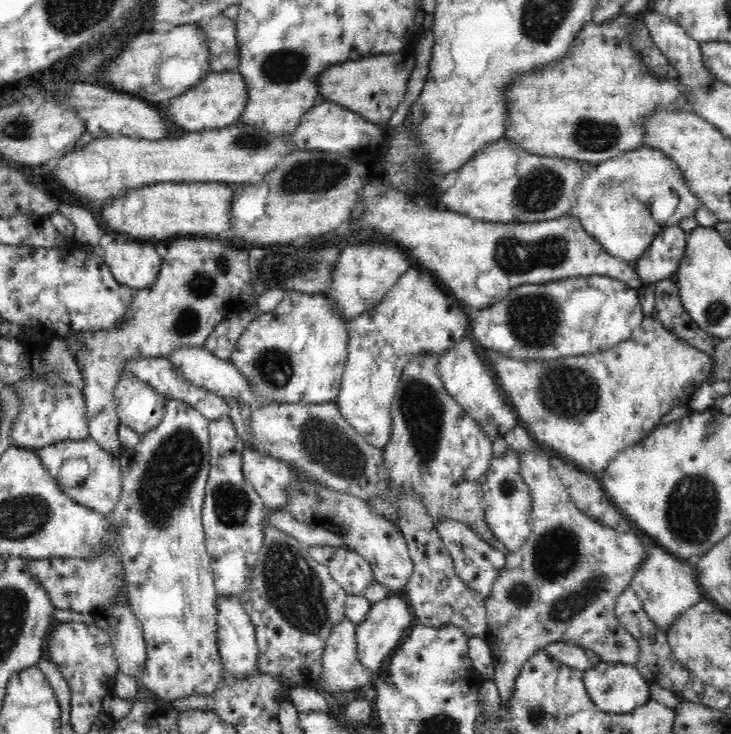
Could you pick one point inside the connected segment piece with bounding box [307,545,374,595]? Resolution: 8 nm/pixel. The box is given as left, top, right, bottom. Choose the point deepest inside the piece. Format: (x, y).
(353, 573)

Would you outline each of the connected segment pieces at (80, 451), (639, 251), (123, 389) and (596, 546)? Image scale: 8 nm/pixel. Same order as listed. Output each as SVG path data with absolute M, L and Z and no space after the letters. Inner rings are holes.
M90 436L82 440L56 441L36 452L50 476L68 497L108 518L113 514L122 492L122 457L111 456Z
M645 145L630 150L621 157L593 164L593 169L578 184L575 195L575 204L570 214L578 218L584 230L594 237L608 254L621 258L634 269L640 256L646 254L657 234L666 227L678 225L683 218L695 216L695 210L703 205L703 202L690 190L689 184L686 184L678 165L662 151Z
M131 372L120 377L114 390L120 422L138 434L156 429L165 413L166 396L154 391L150 384L140 381Z
M542 448L536 449L535 451L536 452L528 452L528 450L526 450L526 452L518 452L520 460L520 476L528 485L533 502L533 509L531 512L533 517L532 532L520 548L505 553L506 564L502 570L499 570L498 576L495 578L495 581L491 586L490 596L485 599L485 606L488 615L488 630L484 638L489 642L492 651L492 658L494 659L495 677L493 678L493 681L497 686L501 700L504 700L504 703L507 703L510 700L511 694L515 689L515 678L521 671L522 665L528 660L528 658L530 658L530 656L532 656L532 654L543 649L548 643L561 642L576 645L583 649L589 648L597 654L599 660L602 662L626 665L631 664L632 666L638 664L640 654L640 645L638 644L638 641L636 641L634 635L624 630L623 626L620 625L620 621L618 621L618 617L614 614L614 610L617 599L621 596L621 592L629 586L631 578L634 576L634 571L643 561L643 558L646 558L646 549L637 535L631 533L620 533L610 527L605 527L578 509L576 504L573 504L566 487L551 471L551 465L549 462L551 453L547 453L546 450Z

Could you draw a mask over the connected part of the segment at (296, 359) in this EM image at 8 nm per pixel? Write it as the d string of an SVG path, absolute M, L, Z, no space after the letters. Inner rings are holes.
M288 292L274 310L250 322L229 361L268 403L335 402L349 356L350 321L340 317L334 303L324 294Z

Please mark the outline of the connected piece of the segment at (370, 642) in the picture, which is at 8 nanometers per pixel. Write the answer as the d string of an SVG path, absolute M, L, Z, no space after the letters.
M403 593L390 595L371 606L365 620L357 624L355 634L358 660L363 668L376 674L386 665L388 658L398 648L400 638L404 638L406 630L412 626L414 616L411 608Z

